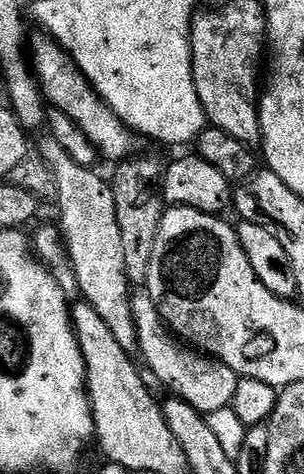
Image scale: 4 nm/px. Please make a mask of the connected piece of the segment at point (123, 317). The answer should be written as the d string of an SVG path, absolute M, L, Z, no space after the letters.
M44 136L40 140L37 154L50 167L51 174L55 177L57 203L59 202L57 222L61 227L69 262L71 258L75 282L83 293L82 301L88 302L97 316L101 316L101 320L109 324L109 332L113 332L113 337L117 344L121 344L121 348L129 352L138 351L137 324L131 307L133 286L127 278L112 183L107 178L94 174L91 166L82 166L80 162L73 160L67 149L50 136Z

